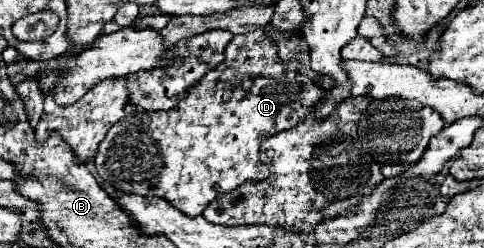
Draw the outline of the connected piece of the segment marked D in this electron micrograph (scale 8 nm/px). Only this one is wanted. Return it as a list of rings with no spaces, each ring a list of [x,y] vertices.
[[[255,29],[245,35],[235,35],[225,51],[225,61],[211,69],[199,83],[189,89],[187,99],[179,101],[169,111],[145,111],[127,115],[117,121],[99,143],[95,169],[101,179],[117,191],[137,193],[145,197],[163,197],[189,217],[197,217],[221,193],[237,189],[245,181],[263,181],[269,169],[259,161],[259,145],[265,137],[283,129],[295,127],[323,97],[323,89],[315,81],[297,73],[295,65],[283,63],[277,57],[277,47]]]

